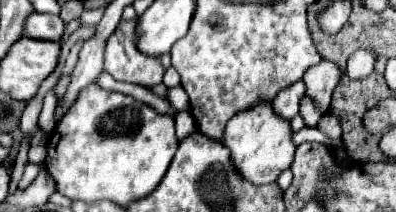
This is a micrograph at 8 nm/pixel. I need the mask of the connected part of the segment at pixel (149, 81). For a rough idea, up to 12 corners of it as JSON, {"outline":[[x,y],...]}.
{"outline":[[121,21],[107,39],[105,67],[115,81],[155,87],[159,59],[141,57],[133,21]]}

